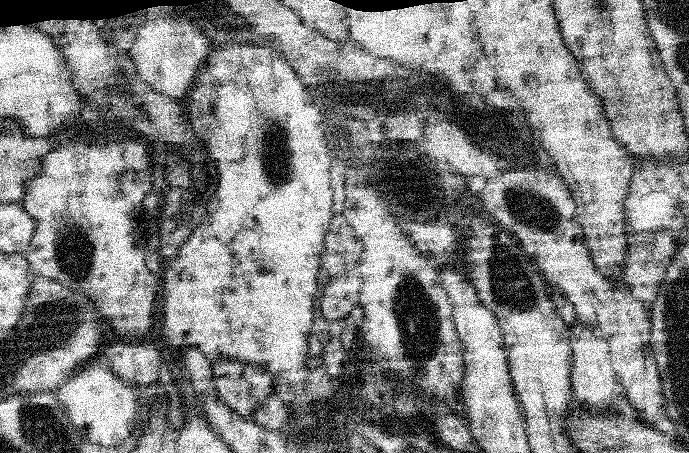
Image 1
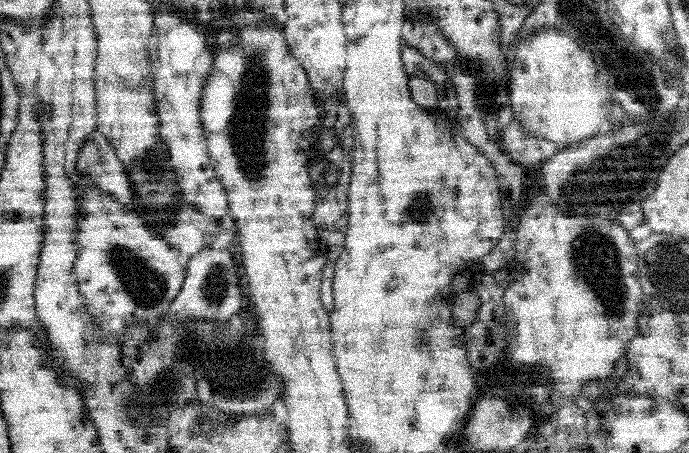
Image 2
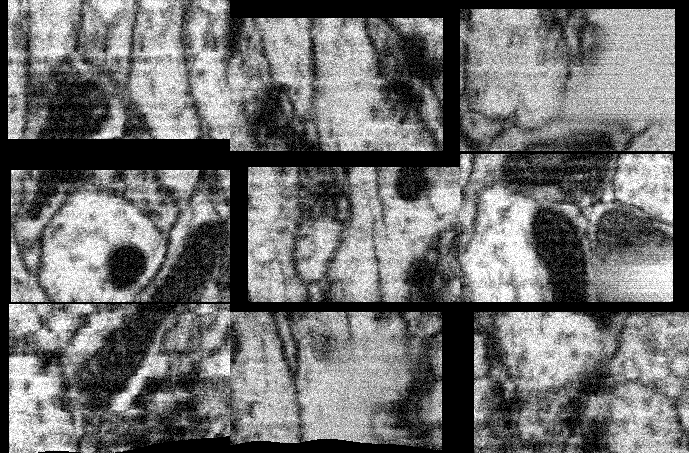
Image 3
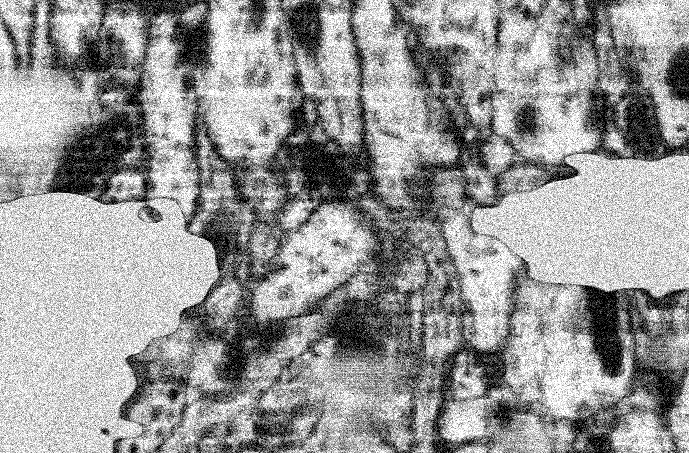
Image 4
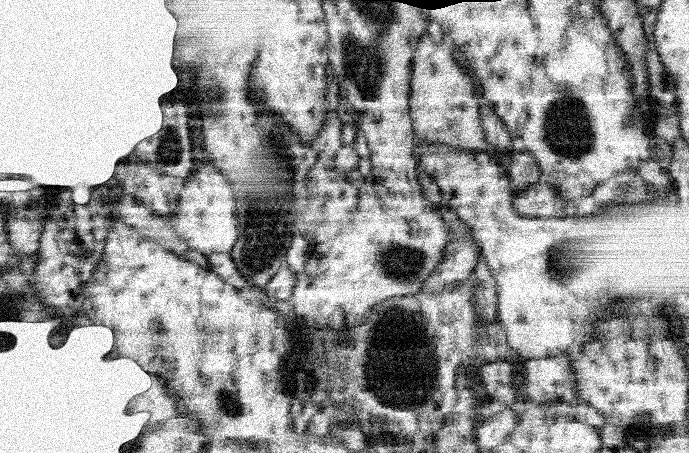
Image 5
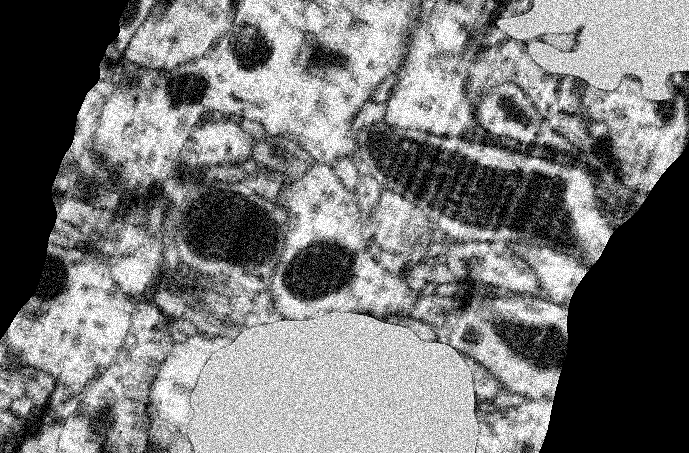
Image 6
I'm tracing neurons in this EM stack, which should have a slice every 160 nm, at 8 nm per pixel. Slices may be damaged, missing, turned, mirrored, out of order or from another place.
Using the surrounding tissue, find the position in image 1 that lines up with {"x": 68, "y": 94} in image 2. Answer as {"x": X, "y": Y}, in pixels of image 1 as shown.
{"x": 602, "y": 375}

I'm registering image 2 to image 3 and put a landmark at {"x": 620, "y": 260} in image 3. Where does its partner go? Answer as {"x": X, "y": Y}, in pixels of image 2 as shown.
{"x": 668, "y": 287}

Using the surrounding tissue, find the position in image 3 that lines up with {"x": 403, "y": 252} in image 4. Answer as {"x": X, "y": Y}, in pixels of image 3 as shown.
{"x": 403, "y": 235}

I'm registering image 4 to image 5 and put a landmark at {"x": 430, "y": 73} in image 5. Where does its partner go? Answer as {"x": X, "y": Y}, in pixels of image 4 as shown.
{"x": 389, "y": 59}

